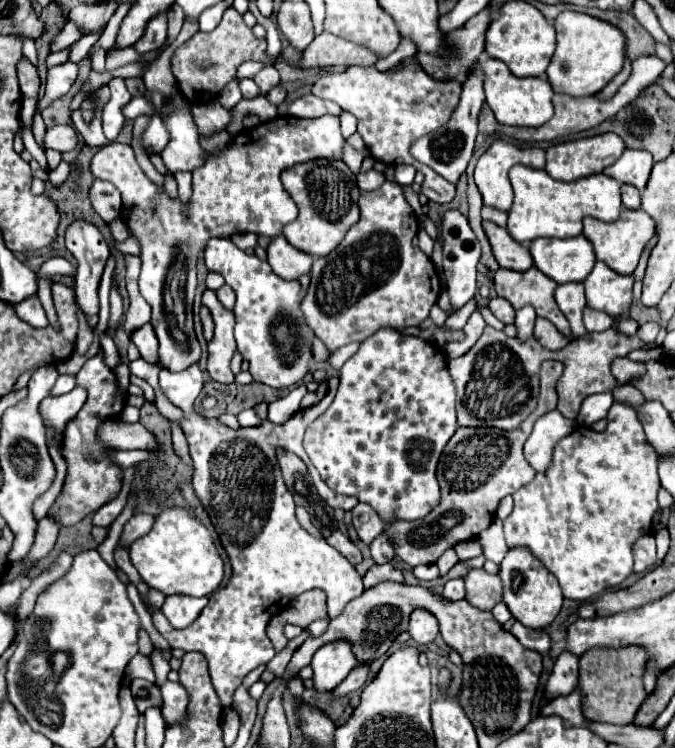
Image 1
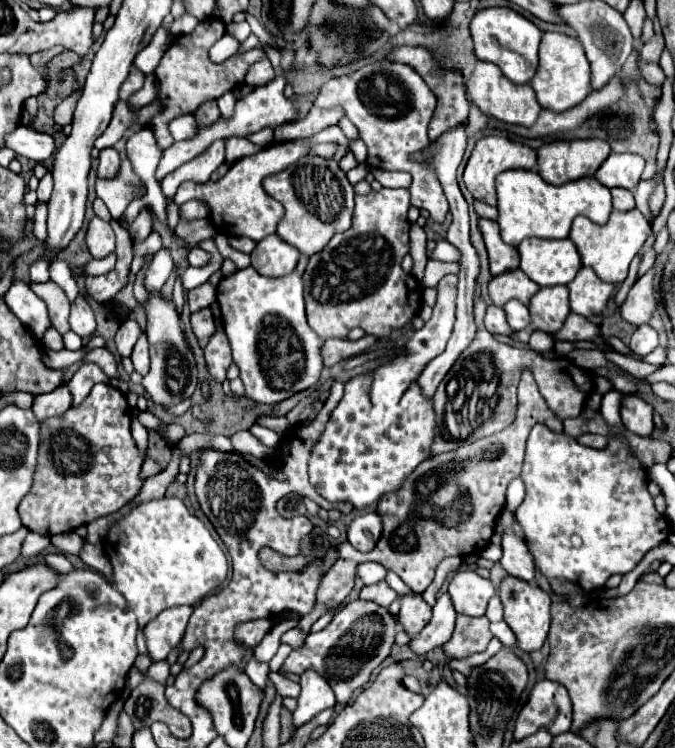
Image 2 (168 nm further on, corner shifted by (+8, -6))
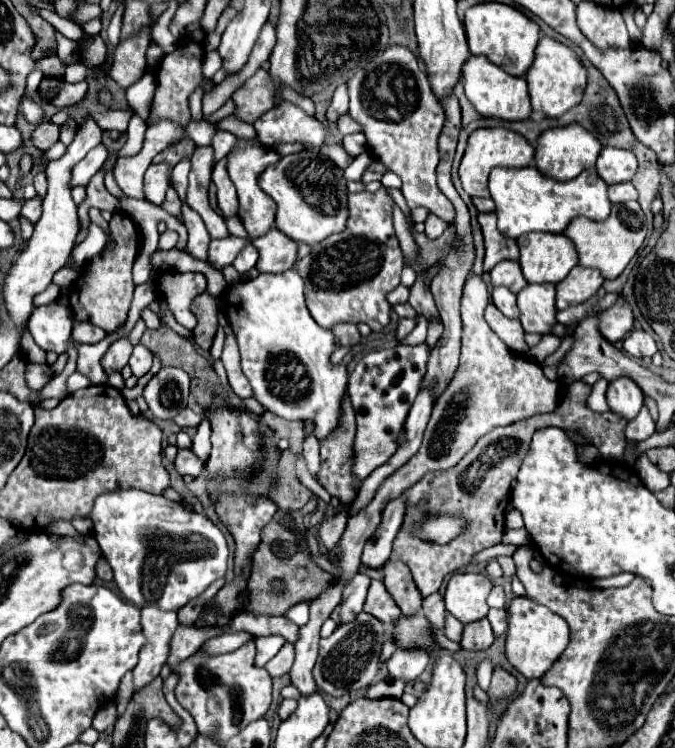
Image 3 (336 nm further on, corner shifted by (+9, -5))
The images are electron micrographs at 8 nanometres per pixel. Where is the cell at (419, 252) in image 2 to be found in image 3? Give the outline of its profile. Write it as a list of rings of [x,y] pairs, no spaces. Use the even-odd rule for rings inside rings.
[[[417,273],[417,279],[411,287],[411,295],[409,295],[409,305],[427,317],[427,321],[431,317],[437,317],[437,307],[435,307],[435,301],[433,301],[433,295],[431,295],[431,289],[425,287],[423,283],[425,279],[421,279],[421,273]]]

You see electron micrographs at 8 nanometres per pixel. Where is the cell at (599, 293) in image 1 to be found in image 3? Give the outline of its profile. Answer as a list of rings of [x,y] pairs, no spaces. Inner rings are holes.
[[[581,265],[573,267],[569,277],[557,283],[557,309],[567,309],[589,301],[599,291],[603,281],[605,279],[597,269],[587,269]]]

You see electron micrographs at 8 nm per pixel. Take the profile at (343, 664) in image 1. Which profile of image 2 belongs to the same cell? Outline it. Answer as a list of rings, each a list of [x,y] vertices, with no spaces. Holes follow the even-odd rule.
[[[312,670],[304,672],[300,678],[300,686],[302,686],[302,694],[298,698],[298,708],[292,714],[294,728],[304,726],[316,714],[320,714],[326,708],[334,708],[334,704],[336,704],[334,692],[330,690],[328,682],[320,674],[316,674]]]

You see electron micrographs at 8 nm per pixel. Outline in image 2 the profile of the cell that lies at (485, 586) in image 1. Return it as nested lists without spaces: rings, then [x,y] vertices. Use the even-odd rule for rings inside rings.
[[[464,570],[456,572],[450,580],[448,594],[458,614],[484,616],[486,604],[494,596],[494,586],[488,578],[482,578],[472,570]]]

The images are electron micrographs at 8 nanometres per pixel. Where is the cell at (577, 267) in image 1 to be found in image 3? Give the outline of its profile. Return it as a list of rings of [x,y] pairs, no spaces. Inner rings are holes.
[[[525,233],[517,239],[521,249],[521,271],[527,283],[559,283],[563,281],[569,271],[579,263],[575,245],[565,235],[551,235],[551,233]]]

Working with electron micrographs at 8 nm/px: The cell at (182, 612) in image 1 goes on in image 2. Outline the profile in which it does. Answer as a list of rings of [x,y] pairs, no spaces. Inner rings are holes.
[[[178,606],[178,608],[170,608],[162,614],[158,614],[158,618],[150,620],[146,624],[146,628],[142,628],[142,634],[146,638],[146,648],[148,648],[148,658],[152,662],[160,662],[166,660],[168,652],[180,644],[188,618],[192,614],[194,608],[190,606]]]

